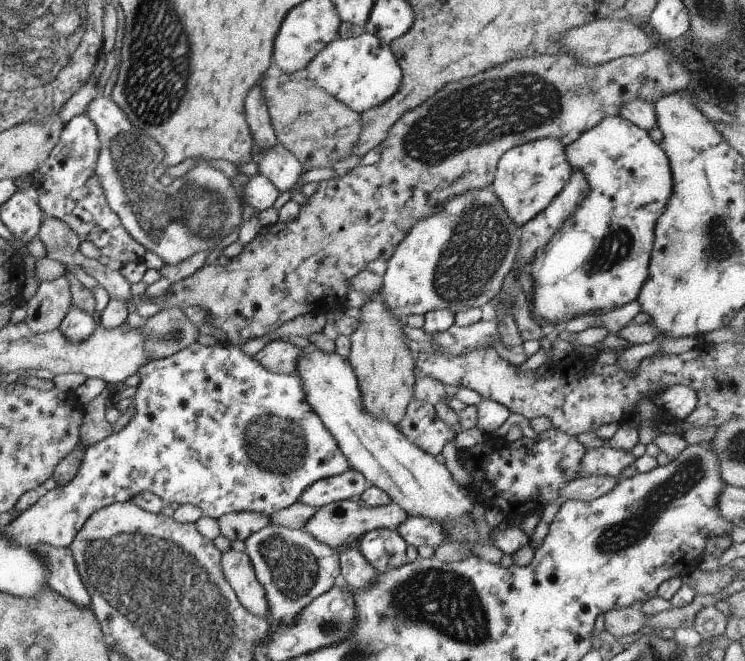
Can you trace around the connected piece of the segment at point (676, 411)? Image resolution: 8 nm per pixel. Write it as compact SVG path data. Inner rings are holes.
M672 385L654 398L654 402L664 406L674 418L688 422L691 412L697 407L697 395L686 385Z

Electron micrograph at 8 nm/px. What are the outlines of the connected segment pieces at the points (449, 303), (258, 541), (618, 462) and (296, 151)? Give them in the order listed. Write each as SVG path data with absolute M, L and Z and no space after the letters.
M491 186L452 197L433 215L419 220L387 260L388 267L380 290L383 305L404 321L410 314L425 315L441 308L449 308L456 314L490 302L496 293L501 292L504 276L514 268L521 246L517 228Z
M266 525L245 540L256 578L266 591L269 618L274 625L292 626L313 600L328 592L341 573L339 550L316 540L308 531Z
M610 446L589 449L582 457L580 476L606 475L618 477L626 466L635 461L632 451L615 449Z
M274 71L263 77L261 91L277 139L303 164L302 168L304 166L308 166L308 170L318 168L318 166L326 168L326 166L337 164L339 161L344 160L346 156L352 154L354 145L357 144L361 135L361 113L349 109L343 102L332 97L331 94L320 88L304 73L286 75Z

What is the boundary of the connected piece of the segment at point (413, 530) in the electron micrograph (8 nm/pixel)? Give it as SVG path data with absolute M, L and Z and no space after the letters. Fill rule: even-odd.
M410 515L401 525L397 526L396 530L408 545L416 548L422 545L436 548L442 541L446 540L443 523L437 523L424 517Z

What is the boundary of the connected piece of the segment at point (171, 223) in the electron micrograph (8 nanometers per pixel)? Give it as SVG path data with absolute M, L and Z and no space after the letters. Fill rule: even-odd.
M98 93L90 101L85 114L96 125L101 142L96 174L100 177L109 207L120 217L130 236L143 244L147 250L157 254L164 264L176 266L196 252L220 243L237 228L241 220L244 201L231 183L231 178L239 175L238 169L232 162L226 162L222 158L206 159L204 162L198 162L198 166L192 172L188 172L196 164L195 160L190 158L180 165L164 168L163 148L154 142L152 137L132 124L124 111L112 100L110 94L99 95ZM165 173L175 178L168 186L161 182L161 176Z

